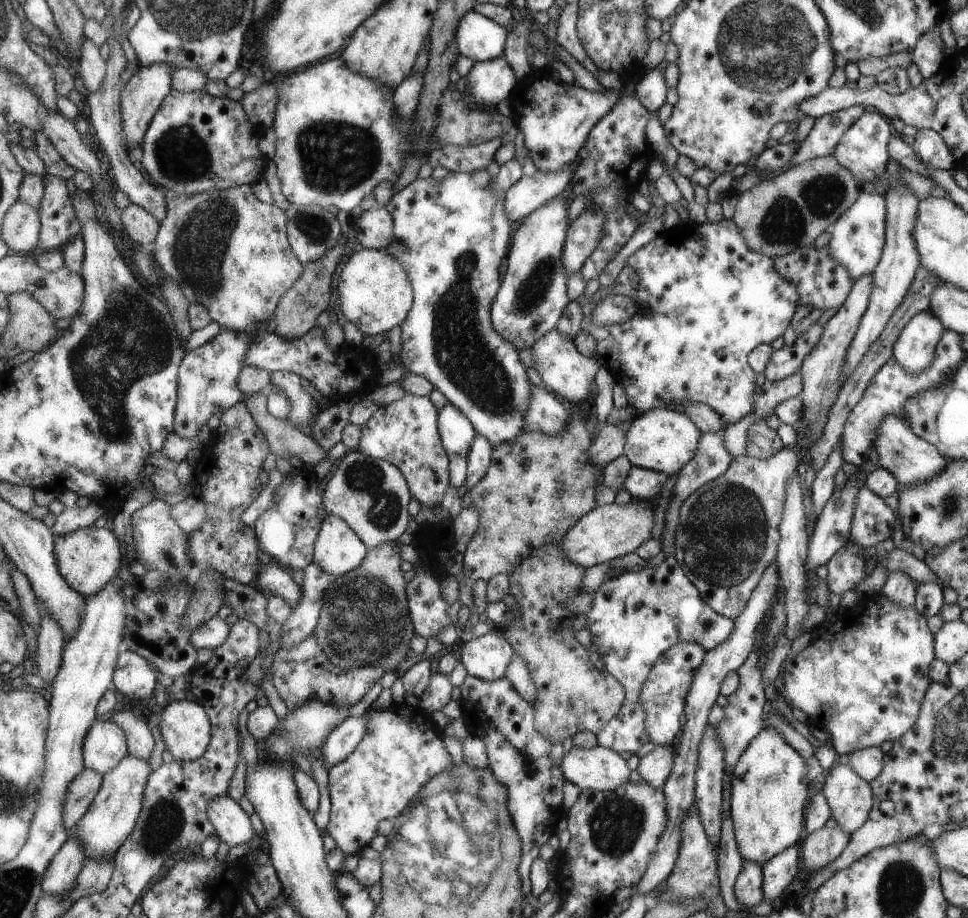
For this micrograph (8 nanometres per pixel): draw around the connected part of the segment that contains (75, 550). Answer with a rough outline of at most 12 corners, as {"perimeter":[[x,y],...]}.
{"perimeter":[[89,526],[54,536],[59,570],[84,596],[121,570],[120,541]]}

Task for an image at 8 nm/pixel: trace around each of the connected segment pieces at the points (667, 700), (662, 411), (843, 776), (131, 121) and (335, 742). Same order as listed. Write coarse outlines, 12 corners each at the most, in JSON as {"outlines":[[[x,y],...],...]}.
{"outlines":[[[679,642],[650,670],[637,700],[647,740],[667,745],[703,647]],[[680,410],[635,414],[623,455],[669,477],[692,457],[700,431]],[[836,763],[821,790],[851,835],[873,808],[871,786]],[[165,62],[139,66],[123,88],[123,136],[142,142],[172,90]],[[367,711],[345,718],[321,747],[325,768],[345,760],[367,732]]]}

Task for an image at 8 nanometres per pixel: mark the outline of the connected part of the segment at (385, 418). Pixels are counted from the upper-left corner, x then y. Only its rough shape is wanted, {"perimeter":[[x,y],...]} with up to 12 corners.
{"perimeter":[[427,395],[359,426],[357,452],[395,466],[421,508],[441,502],[447,452]]}

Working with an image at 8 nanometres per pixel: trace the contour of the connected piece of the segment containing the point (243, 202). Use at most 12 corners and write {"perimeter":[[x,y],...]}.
{"perimeter":[[247,184],[162,190],[148,249],[221,329],[251,334],[303,272]]}

